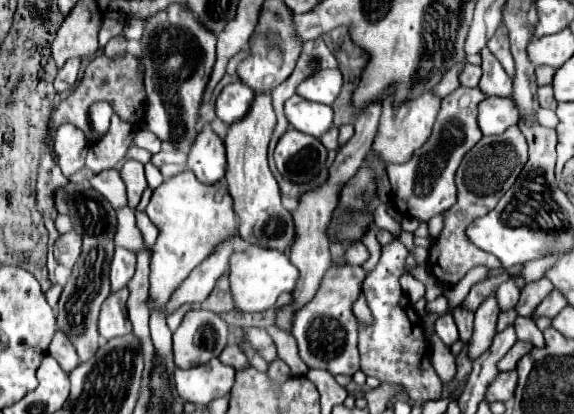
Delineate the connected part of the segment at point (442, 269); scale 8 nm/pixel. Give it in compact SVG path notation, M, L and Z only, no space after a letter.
M512 126L512 130L506 130L504 134L498 136L484 136L462 160L458 172L456 172L456 188L458 188L458 200L456 204L444 212L444 230L438 236L438 240L430 248L430 258L428 266L432 274L446 286L458 284L466 272L474 266L488 266L492 272L502 272L502 264L494 254L488 254L480 248L476 248L468 238L466 238L466 226L476 220L478 216L486 216L502 194L514 184L518 178L520 170L524 168L528 158L528 146L524 134L518 130L518 126Z

